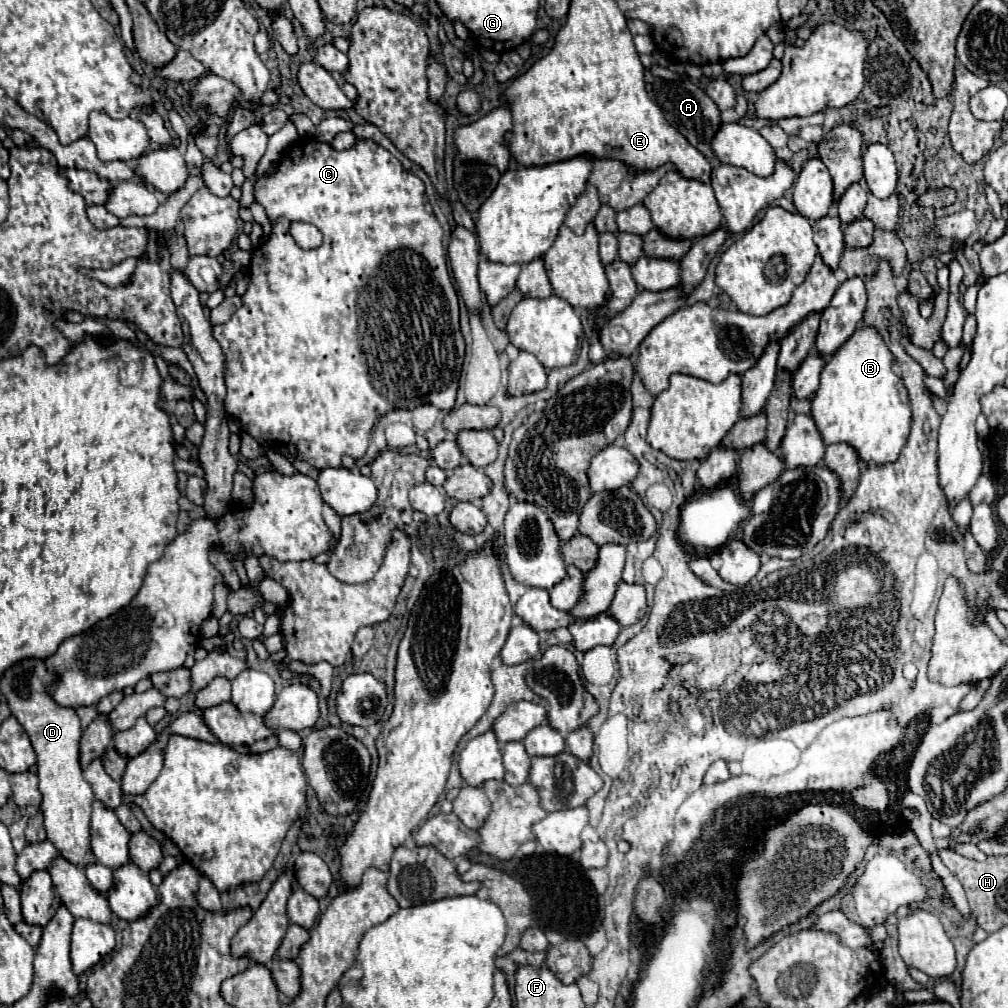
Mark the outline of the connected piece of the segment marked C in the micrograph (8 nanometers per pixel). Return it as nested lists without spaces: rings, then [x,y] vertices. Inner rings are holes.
[[[302,137],[298,139],[298,145],[292,147],[284,157],[282,161],[276,165],[276,171],[274,175],[270,177],[260,177],[256,181],[256,191],[254,191],[254,197],[256,201],[260,201],[266,209],[266,215],[268,219],[272,221],[272,235],[268,237],[266,243],[262,243],[260,247],[254,249],[254,255],[252,255],[252,261],[250,261],[250,283],[248,283],[248,289],[242,297],[242,307],[230,317],[230,321],[226,321],[224,325],[214,325],[214,337],[218,339],[218,343],[222,345],[224,349],[224,355],[226,355],[226,387],[228,387],[228,395],[226,395],[226,411],[234,417],[238,417],[244,425],[246,425],[246,431],[264,447],[270,447],[270,445],[276,445],[276,443],[292,443],[298,451],[298,459],[302,461],[308,461],[310,465],[314,465],[316,469],[326,469],[326,467],[340,467],[340,459],[342,455],[350,455],[352,459],[358,459],[362,455],[366,455],[366,449],[368,449],[368,441],[370,441],[370,433],[372,433],[372,427],[376,423],[378,417],[382,417],[384,413],[392,411],[392,409],[416,409],[420,405],[434,405],[442,411],[450,411],[454,407],[454,401],[456,401],[456,391],[458,391],[458,377],[460,377],[460,369],[462,369],[462,359],[464,359],[464,339],[462,339],[462,333],[460,333],[460,325],[458,325],[458,295],[456,295],[456,289],[450,281],[450,275],[448,275],[447,266],[447,251],[442,245],[442,227],[440,223],[436,221],[436,217],[432,213],[426,213],[424,211],[424,183],[410,171],[406,171],[402,167],[402,163],[388,151],[384,149],[382,145],[378,145],[376,141],[372,139],[358,139],[358,143],[352,147],[352,149],[344,149],[344,151],[334,151],[328,143],[320,143],[316,141],[314,137]],[[292,221],[306,221],[306,223],[312,223],[320,229],[322,233],[322,245],[316,247],[316,249],[302,249],[296,245],[296,241],[292,239],[288,227]]]

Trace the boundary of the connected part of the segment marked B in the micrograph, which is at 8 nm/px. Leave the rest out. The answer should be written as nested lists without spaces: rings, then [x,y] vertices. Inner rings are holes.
[[[870,325],[858,327],[856,333],[842,347],[838,347],[838,351],[828,359],[826,367],[822,369],[820,387],[812,397],[812,417],[826,445],[844,441],[852,445],[858,451],[860,459],[866,461],[868,465],[892,463],[898,459],[902,447],[906,445],[908,433],[910,433],[912,413],[910,413],[908,391],[902,379],[894,373],[892,365],[894,365],[894,355],[886,347],[878,329]]]

